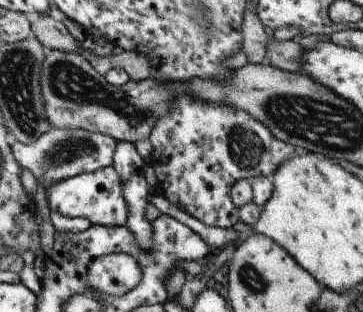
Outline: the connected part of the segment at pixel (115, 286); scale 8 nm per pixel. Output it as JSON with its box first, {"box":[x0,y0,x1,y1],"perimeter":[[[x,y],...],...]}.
{"box":[88,252,140,295],"perimeter":[[[123,252],[98,257],[88,265],[88,283],[99,295],[126,295],[140,279],[140,265]]]}

